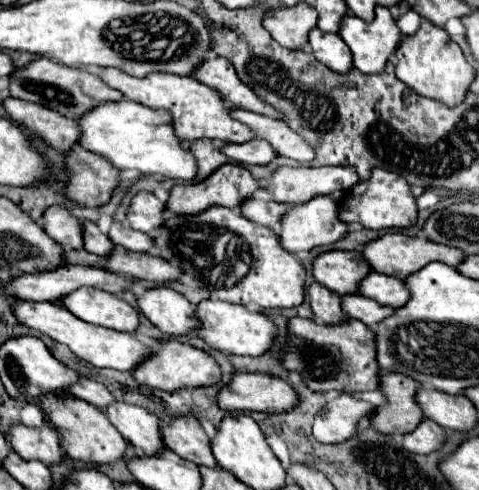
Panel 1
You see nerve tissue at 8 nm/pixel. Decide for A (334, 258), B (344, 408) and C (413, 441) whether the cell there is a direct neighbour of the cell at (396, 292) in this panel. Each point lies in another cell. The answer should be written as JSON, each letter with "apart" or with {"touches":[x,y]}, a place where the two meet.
{"A":{"touches":[362,279]},"B":"apart","C":"apart"}

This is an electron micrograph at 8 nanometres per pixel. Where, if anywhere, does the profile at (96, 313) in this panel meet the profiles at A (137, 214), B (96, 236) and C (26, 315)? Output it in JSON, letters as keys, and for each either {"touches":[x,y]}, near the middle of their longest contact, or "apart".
{"A":"apart","B":"apart","C":{"touches":[88,322]}}

